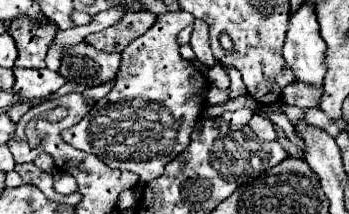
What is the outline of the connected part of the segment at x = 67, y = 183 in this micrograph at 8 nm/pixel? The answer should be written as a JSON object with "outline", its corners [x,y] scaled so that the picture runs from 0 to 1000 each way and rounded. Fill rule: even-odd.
{"outline":[[[169,794],[169,804],[152,813],[152,832],[158,832],[158,888],[169,907],[209,907],[209,897],[221,897],[221,850],[215,850],[215,832],[203,813]]]}

